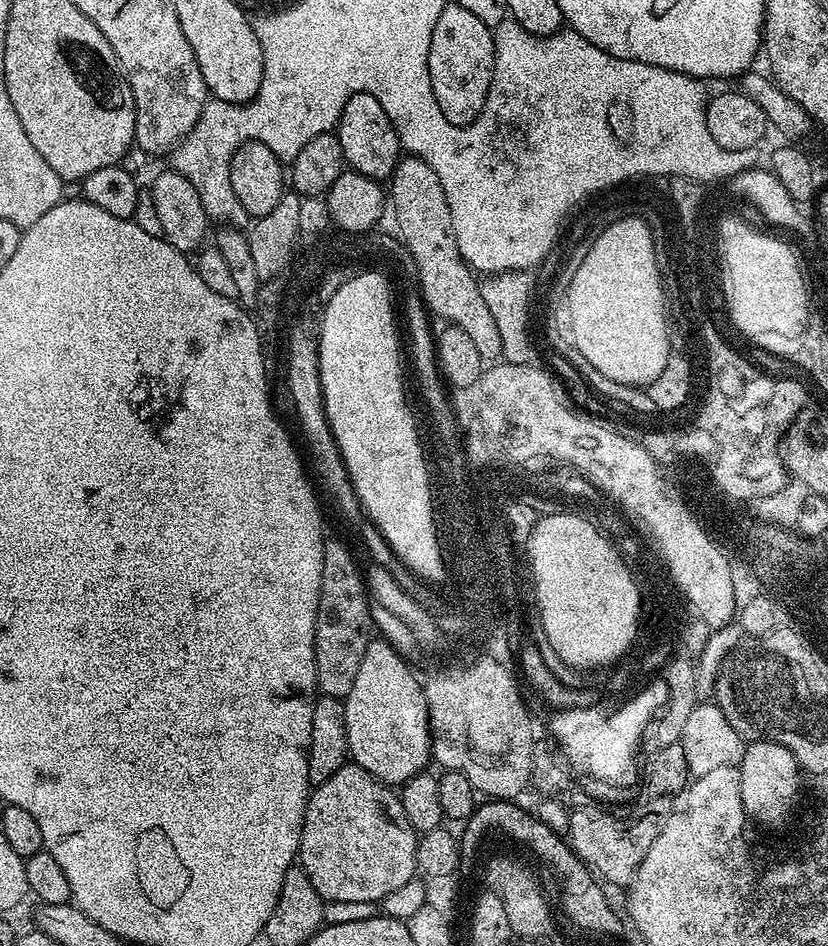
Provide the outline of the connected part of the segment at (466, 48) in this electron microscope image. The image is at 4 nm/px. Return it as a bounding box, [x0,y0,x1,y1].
[428,2,482,128]

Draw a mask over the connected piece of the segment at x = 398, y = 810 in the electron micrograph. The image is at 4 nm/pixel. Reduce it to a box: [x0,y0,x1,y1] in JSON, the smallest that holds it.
[299,763,418,904]

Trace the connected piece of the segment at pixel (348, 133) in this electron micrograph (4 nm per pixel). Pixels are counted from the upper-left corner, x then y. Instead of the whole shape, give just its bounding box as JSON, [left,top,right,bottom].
[334,92,402,181]

